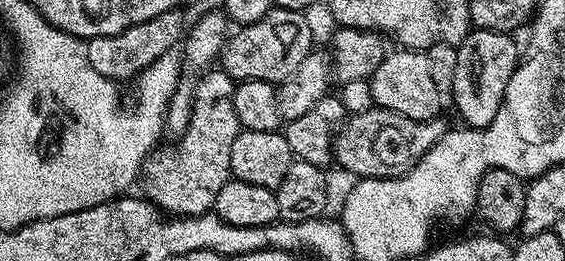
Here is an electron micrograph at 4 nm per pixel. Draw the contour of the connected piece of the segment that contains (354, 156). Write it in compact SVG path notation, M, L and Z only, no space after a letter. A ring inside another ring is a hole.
M376 107L354 113L333 134L333 161L341 164L354 178L402 177L446 133L444 120L416 121L390 109Z

